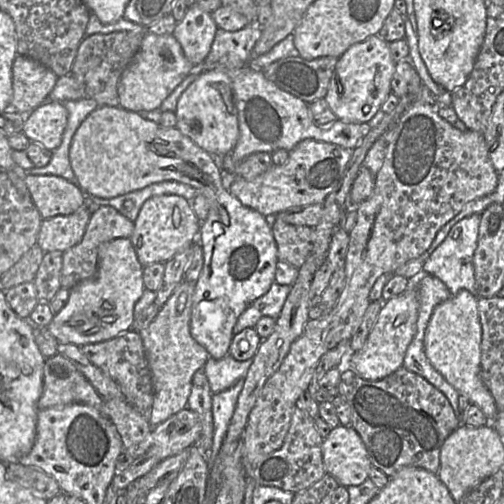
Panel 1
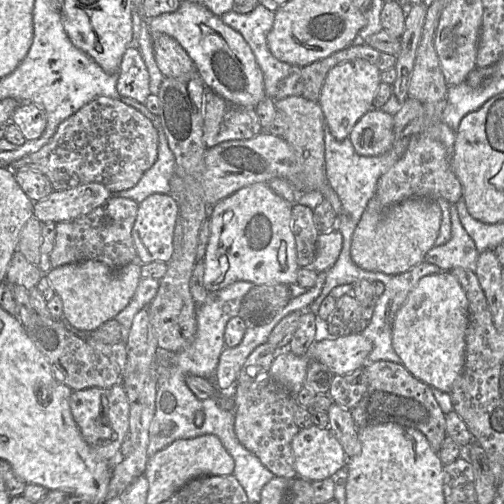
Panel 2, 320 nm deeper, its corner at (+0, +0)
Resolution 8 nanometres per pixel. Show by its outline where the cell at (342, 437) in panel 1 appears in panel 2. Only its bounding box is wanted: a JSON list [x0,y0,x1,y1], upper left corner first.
[291,424,347,482]

